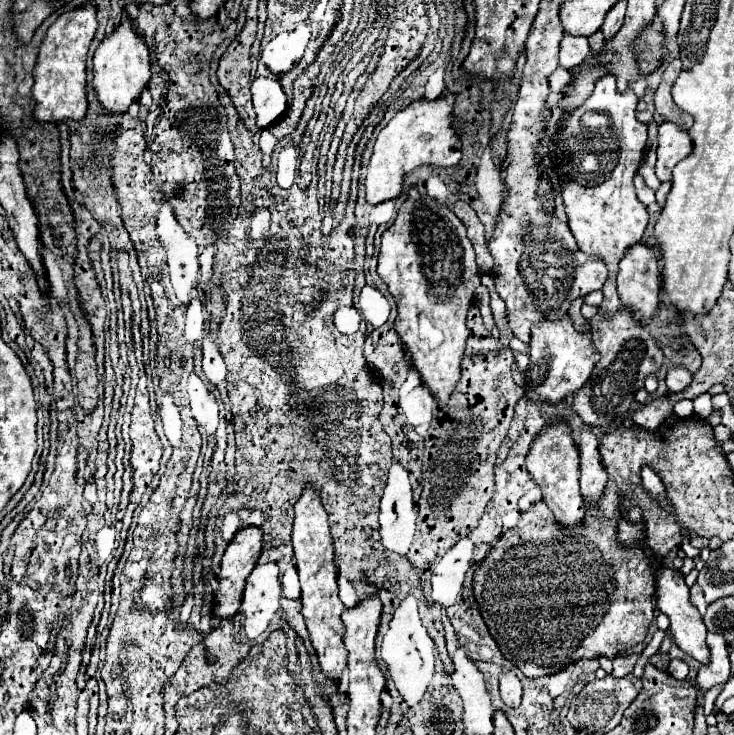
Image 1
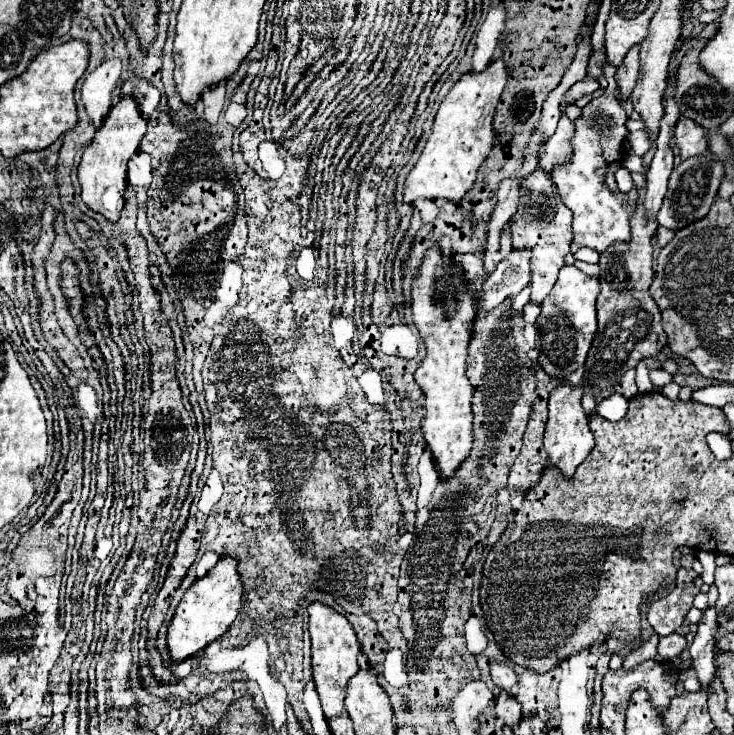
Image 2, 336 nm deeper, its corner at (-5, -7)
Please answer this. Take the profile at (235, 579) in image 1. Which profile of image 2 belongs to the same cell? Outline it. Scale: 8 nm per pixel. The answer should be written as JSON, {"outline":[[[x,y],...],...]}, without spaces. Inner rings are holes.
{"outline":[[[225,556],[217,562],[209,574],[199,578],[185,594],[181,604],[177,606],[177,612],[169,624],[169,636],[167,636],[167,646],[169,646],[169,660],[185,660],[199,650],[203,650],[207,644],[211,644],[215,638],[223,636],[227,628],[233,624],[237,614],[241,612],[243,606],[243,578],[237,570],[239,562],[231,556]]]}

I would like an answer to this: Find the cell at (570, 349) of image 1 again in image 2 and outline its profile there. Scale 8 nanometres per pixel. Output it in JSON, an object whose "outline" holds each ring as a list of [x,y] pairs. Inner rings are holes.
{"outline":[[[563,266],[559,278],[549,292],[549,296],[541,304],[541,316],[535,324],[537,328],[537,350],[539,350],[539,366],[547,376],[565,382],[571,372],[583,366],[585,356],[591,348],[597,316],[595,316],[595,300],[599,294],[599,280],[583,274],[575,266]]]}

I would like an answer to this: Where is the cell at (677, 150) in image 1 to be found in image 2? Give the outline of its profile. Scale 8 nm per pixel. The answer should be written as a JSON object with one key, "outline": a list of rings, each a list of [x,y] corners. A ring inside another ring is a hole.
{"outline":[[[681,116],[677,122],[675,144],[679,148],[681,160],[687,160],[691,156],[701,156],[707,152],[707,140],[703,128],[699,124],[693,124],[693,120],[685,120],[685,116]]]}

